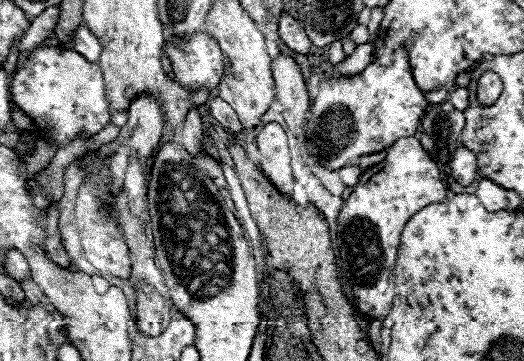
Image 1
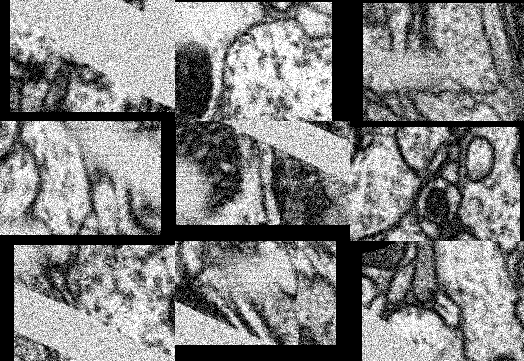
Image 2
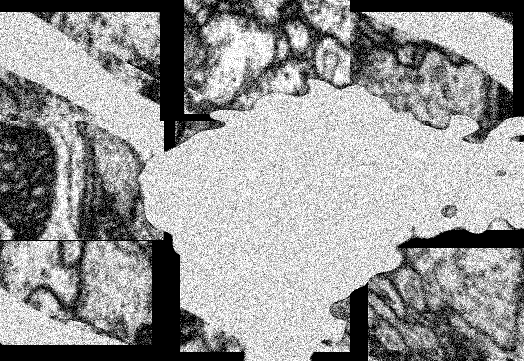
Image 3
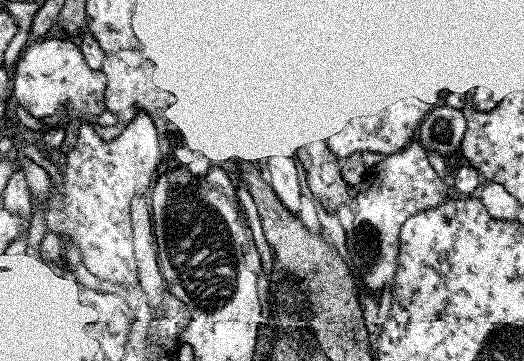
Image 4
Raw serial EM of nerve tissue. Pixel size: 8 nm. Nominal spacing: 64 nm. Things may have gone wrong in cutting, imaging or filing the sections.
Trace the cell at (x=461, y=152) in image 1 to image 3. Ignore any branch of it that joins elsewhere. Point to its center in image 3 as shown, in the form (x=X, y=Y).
(x=300, y=36)

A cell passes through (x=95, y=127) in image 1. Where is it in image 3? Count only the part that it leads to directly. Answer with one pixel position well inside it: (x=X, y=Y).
(x=31, y=254)

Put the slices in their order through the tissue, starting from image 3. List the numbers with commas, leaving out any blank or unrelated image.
3, 4, 2, 1

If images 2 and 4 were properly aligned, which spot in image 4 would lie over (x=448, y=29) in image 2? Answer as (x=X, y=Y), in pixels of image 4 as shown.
(x=90, y=212)

